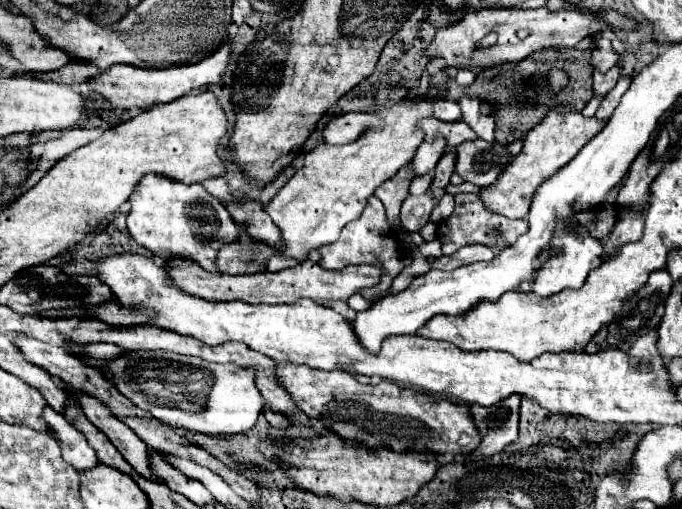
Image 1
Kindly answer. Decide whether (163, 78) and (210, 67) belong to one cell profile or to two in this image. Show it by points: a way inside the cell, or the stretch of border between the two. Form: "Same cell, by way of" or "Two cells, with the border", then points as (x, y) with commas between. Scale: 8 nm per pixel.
Same cell, by way of (186, 73)

